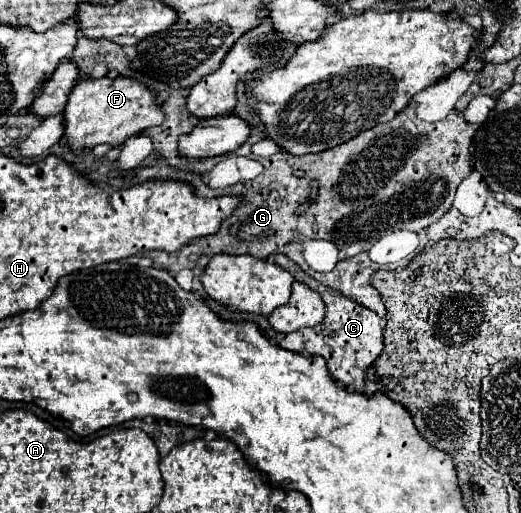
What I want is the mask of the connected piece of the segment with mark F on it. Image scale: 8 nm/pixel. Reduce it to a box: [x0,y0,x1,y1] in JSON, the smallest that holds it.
[64,75,164,149]

